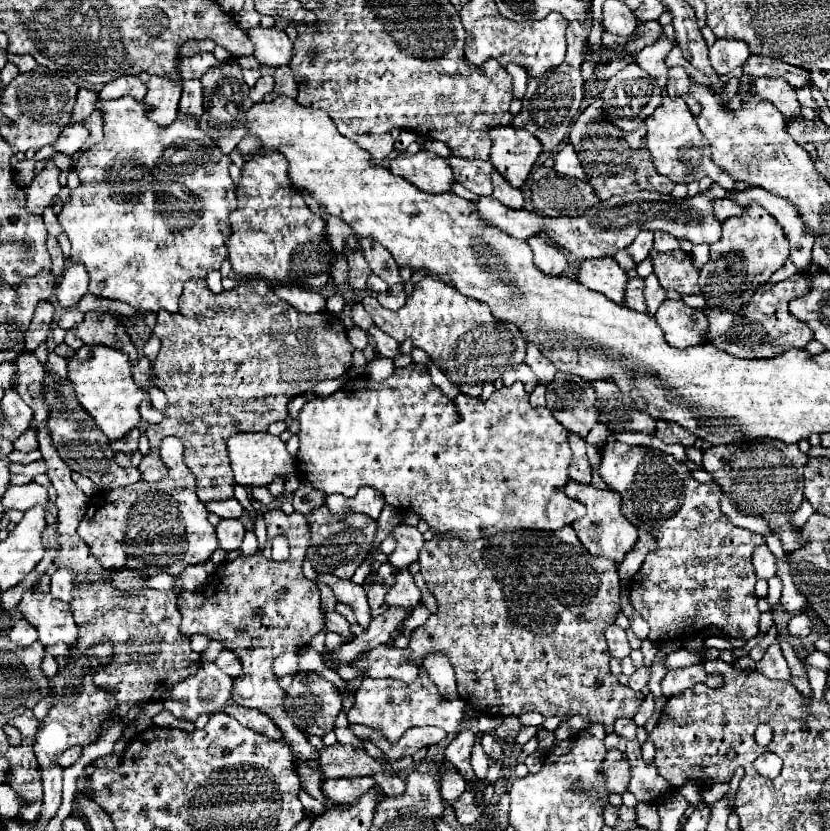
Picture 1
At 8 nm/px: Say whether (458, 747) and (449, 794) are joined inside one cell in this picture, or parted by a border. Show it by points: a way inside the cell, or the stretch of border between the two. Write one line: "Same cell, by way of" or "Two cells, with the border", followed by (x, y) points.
Two cells, with the border (444, 761), (450, 762), (462, 774), (462, 777), (468, 783)

